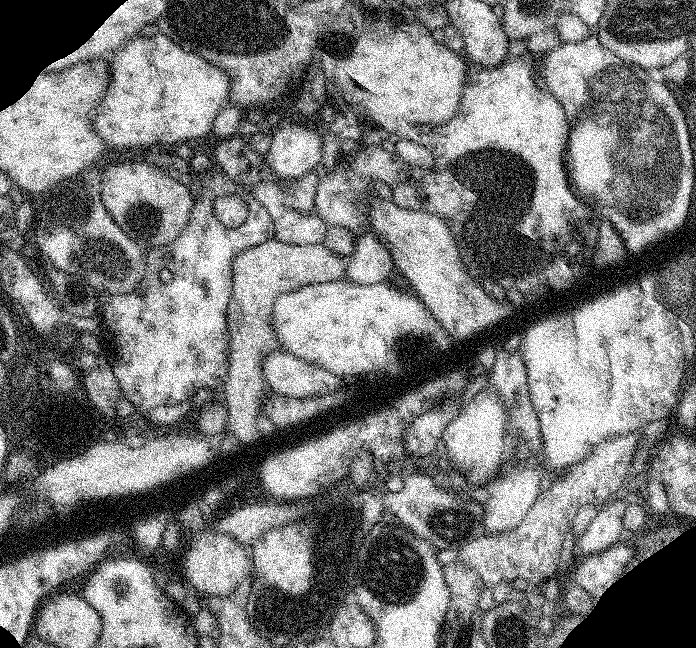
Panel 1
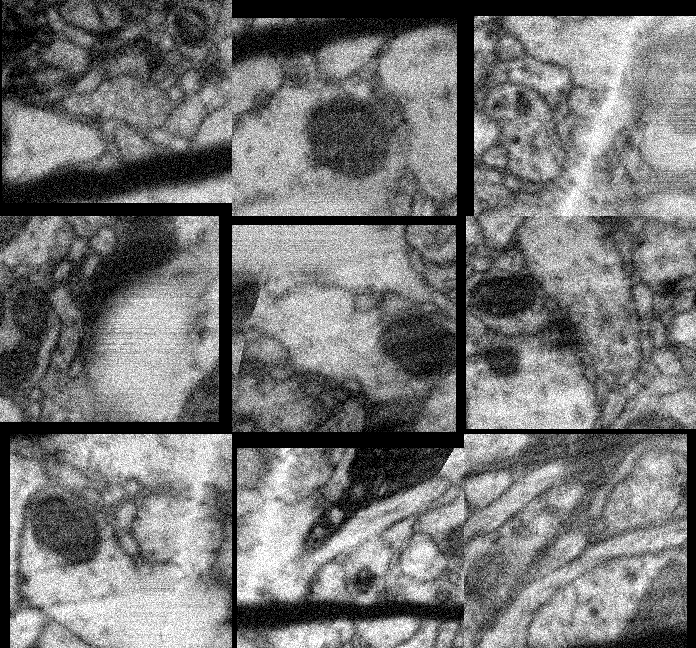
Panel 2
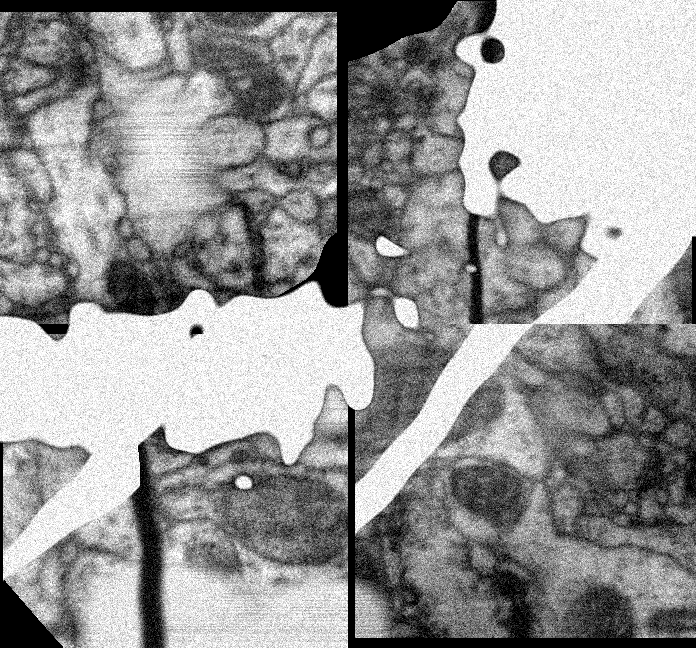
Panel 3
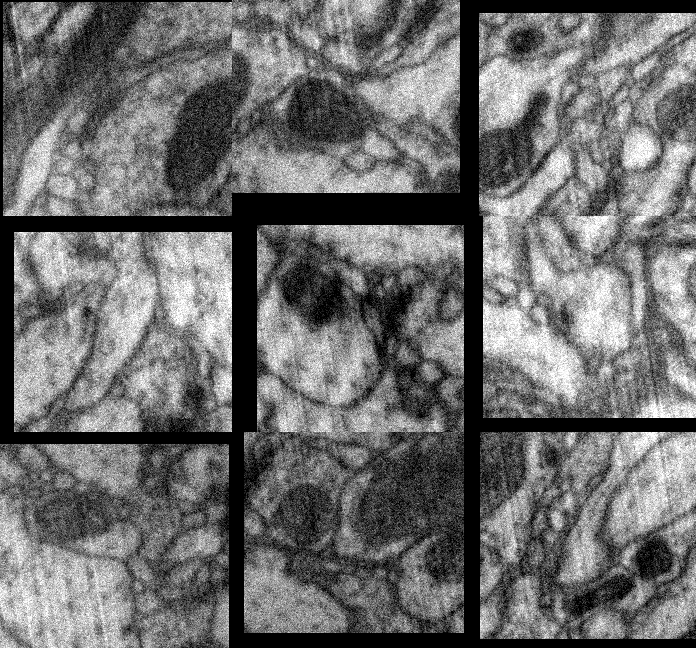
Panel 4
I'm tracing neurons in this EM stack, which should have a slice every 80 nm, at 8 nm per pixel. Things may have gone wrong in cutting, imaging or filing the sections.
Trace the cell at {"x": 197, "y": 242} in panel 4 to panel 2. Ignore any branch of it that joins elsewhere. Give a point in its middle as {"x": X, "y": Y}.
{"x": 429, "y": 73}

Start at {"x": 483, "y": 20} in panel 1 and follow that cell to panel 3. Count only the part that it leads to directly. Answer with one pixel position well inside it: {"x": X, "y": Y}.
{"x": 436, "y": 156}

